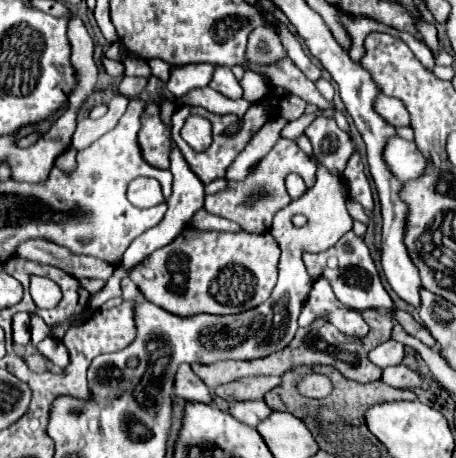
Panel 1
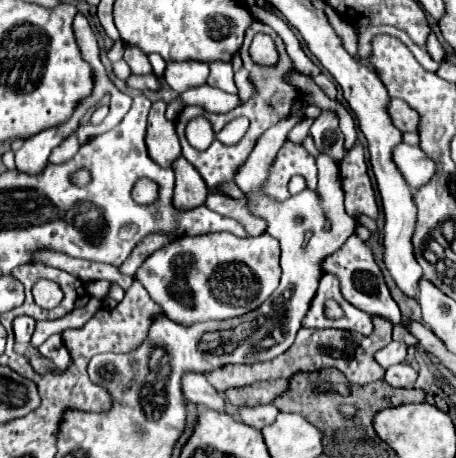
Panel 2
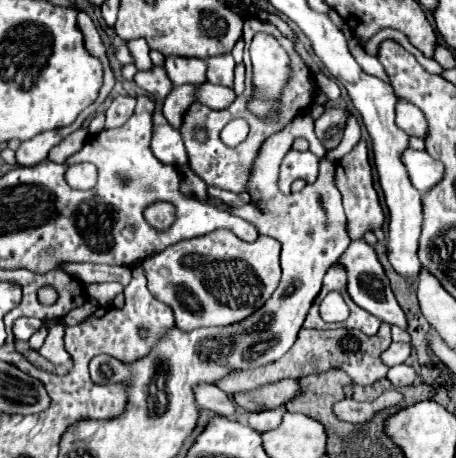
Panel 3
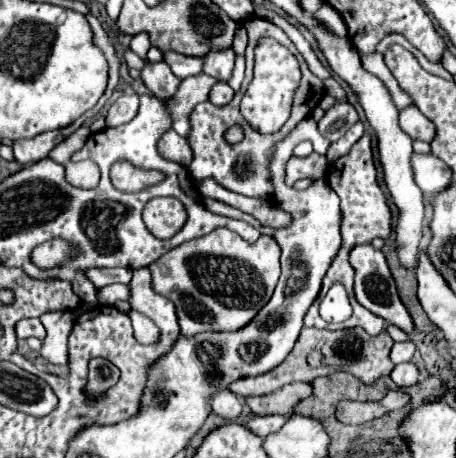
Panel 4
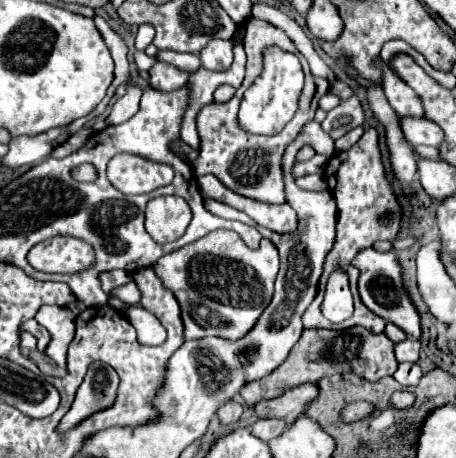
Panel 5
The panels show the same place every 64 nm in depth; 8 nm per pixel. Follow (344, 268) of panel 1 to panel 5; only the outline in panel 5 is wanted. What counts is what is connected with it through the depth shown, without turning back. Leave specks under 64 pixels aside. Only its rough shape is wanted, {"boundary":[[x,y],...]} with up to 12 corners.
{"boundary":[[364,248],[352,264],[366,308],[420,336],[392,252]]}

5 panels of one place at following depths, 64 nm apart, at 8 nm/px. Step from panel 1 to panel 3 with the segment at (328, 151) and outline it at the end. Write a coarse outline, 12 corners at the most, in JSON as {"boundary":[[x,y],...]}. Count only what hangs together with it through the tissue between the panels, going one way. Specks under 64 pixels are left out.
{"boundary":[[326,108],[316,120],[318,140],[332,150],[340,144],[346,112]]}

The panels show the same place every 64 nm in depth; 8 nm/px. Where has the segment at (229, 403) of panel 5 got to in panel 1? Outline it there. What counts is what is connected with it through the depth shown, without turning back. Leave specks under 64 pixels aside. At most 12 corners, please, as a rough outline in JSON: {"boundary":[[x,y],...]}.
{"boundary":[[180,364],[174,394],[184,400],[210,404],[210,390]]}

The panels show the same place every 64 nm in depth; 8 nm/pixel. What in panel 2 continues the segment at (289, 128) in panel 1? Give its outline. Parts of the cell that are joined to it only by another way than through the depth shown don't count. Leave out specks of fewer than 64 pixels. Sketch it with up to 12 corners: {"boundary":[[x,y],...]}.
{"boundary":[[312,118],[298,122],[288,132],[288,140],[294,144],[308,136]]}

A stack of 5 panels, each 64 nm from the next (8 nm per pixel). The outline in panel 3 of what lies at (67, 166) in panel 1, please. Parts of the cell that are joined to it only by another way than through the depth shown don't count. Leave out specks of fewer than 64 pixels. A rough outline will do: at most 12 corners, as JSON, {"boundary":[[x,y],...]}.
{"boundary":[[86,130],[72,132],[48,154],[50,160],[66,160],[82,148]]}

